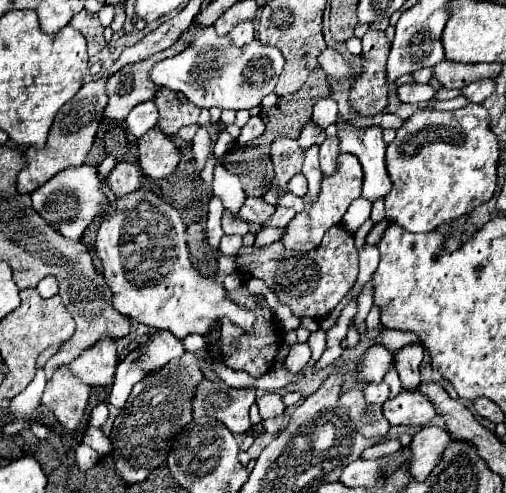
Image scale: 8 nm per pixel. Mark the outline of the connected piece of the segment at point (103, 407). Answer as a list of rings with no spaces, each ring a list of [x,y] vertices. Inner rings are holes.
[[[98,404],[98,406],[92,410],[88,424],[94,426],[94,428],[102,428],[104,422],[106,422],[106,418],[108,418],[108,404]]]

